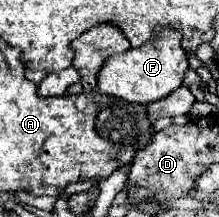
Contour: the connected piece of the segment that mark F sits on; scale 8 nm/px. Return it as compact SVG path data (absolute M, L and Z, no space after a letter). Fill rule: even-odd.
M158 26L148 42L144 42L140 48L130 48L122 54L114 54L106 58L104 66L98 72L98 88L102 94L110 94L116 98L122 98L126 102L136 104L150 104L156 102L170 92L174 92L188 70L186 52L180 46L180 32Z

